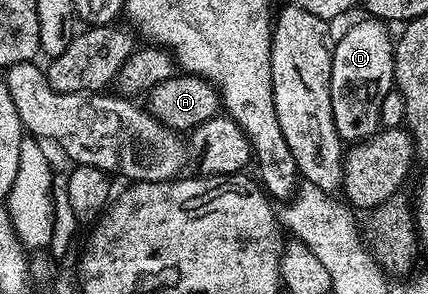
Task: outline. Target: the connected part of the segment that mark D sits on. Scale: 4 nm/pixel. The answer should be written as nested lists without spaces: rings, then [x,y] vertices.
[[[364,17],[346,29],[333,45],[331,65],[331,109],[335,129],[346,144],[354,145],[372,138],[381,127],[383,97],[394,90],[394,36],[380,19]]]

